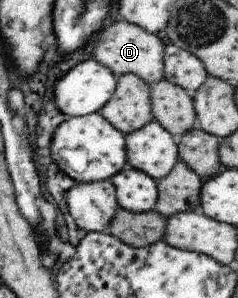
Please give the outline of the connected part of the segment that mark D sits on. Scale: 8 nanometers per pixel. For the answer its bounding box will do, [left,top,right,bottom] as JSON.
[91,20,167,86]

